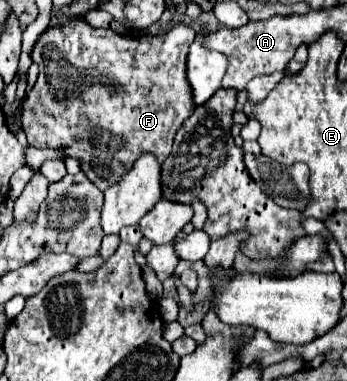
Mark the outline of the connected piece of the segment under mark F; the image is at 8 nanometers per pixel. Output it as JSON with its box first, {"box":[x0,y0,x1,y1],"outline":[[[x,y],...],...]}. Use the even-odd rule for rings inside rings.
{"box":[22,17,196,191],"outline":[[[74,17],[62,25],[48,27],[36,41],[30,57],[38,65],[38,81],[32,91],[26,95],[24,113],[22,113],[22,129],[32,147],[64,147],[68,157],[76,157],[80,161],[86,177],[102,191],[108,185],[114,185],[132,161],[140,157],[140,153],[156,153],[160,161],[168,157],[172,151],[174,135],[180,125],[192,115],[196,109],[192,87],[186,77],[186,59],[188,49],[194,41],[194,29],[186,23],[172,25],[162,35],[144,35],[140,39],[132,35],[120,35],[112,29],[94,29],[84,17]],[[70,67],[78,71],[78,79],[68,79]],[[88,75],[100,75],[98,81],[88,79]]]}

